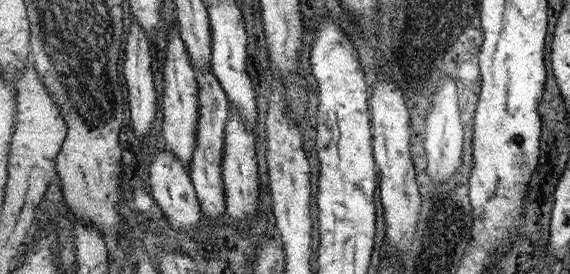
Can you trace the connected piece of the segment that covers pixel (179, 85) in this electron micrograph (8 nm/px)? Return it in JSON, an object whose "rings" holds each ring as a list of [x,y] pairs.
{"rings":[[[176,23],[173,28],[172,36],[169,38],[168,55],[165,62],[165,93],[164,93],[164,124],[163,135],[166,138],[166,145],[169,152],[173,152],[181,164],[187,169],[193,166],[195,158],[195,147],[198,143],[196,133],[200,117],[200,93],[195,71],[194,62],[190,56],[187,42],[183,39],[180,32],[180,24]]]}

